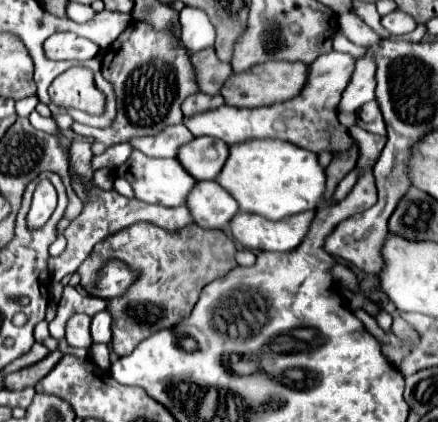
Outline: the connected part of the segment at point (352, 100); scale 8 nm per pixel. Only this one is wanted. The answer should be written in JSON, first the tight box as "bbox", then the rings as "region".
{"bbox":[339,54,375,112],"region":[[[365,54],[357,60],[353,78],[343,92],[339,112],[359,112],[367,102],[375,100],[375,60]]]}

